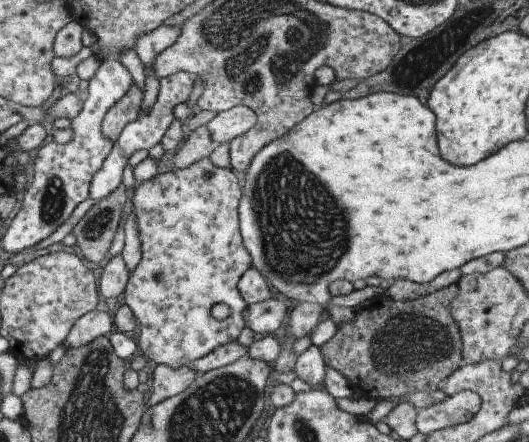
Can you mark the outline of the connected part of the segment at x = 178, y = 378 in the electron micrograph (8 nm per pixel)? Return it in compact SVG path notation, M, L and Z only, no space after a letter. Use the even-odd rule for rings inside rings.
M156 364L150 377L152 387L146 391L146 406L153 406L180 393L192 383L197 374L191 366L181 365L172 369L166 364Z

